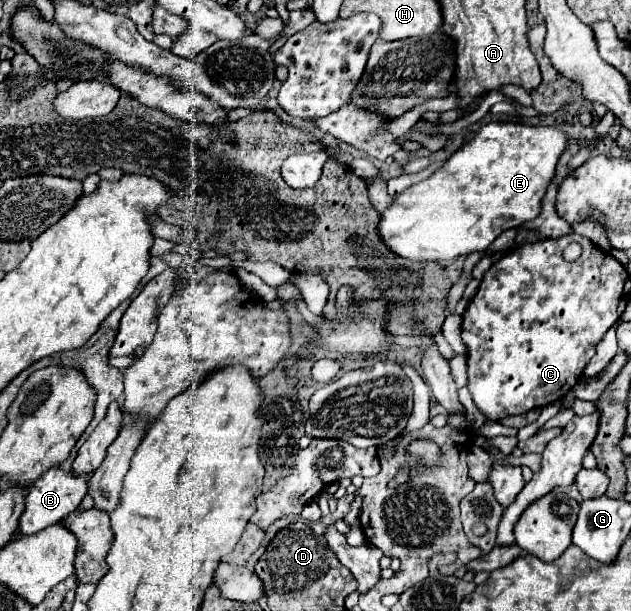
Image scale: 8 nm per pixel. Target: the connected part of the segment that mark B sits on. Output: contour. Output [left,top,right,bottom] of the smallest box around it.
[18,467,90,535]

